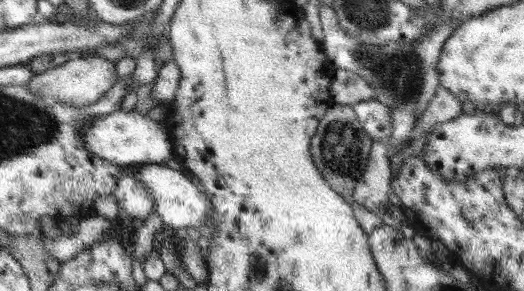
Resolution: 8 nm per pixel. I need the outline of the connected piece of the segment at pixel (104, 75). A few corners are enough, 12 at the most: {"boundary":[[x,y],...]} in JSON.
{"boundary":[[99,56],[35,74],[30,92],[77,107],[117,82],[116,64]]}

